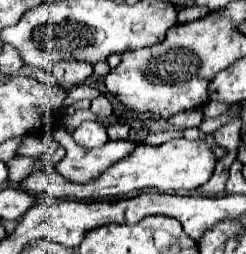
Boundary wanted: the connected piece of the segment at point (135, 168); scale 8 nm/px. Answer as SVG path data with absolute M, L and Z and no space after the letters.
M176 138L160 146L142 146L142 144L136 146L132 154L118 160L116 164L106 168L98 178L88 183L76 183L66 178L58 178L58 174L54 174L54 170L50 170L48 166L46 170L34 172L32 178L22 180L20 190L32 196L62 198L62 200L108 200L144 188L156 188L164 194L170 194L174 190L194 190L200 184L204 184L212 176L214 164L216 156L210 152L204 140L190 142L184 138Z

